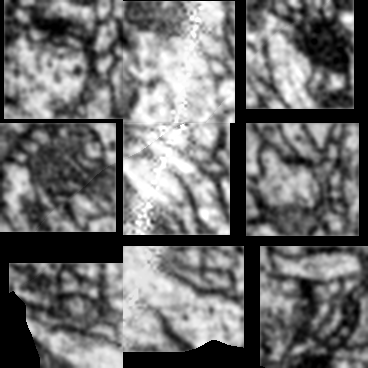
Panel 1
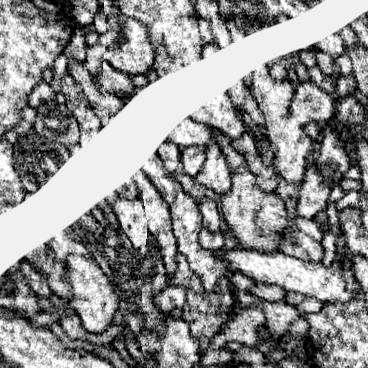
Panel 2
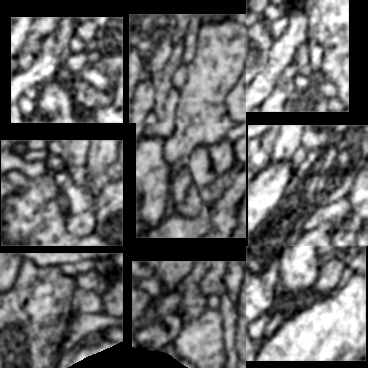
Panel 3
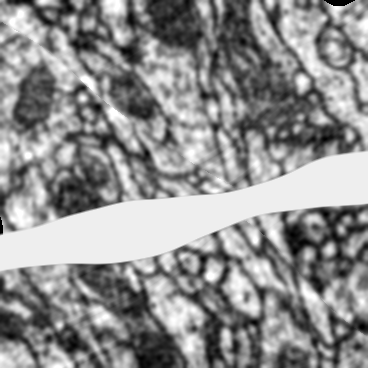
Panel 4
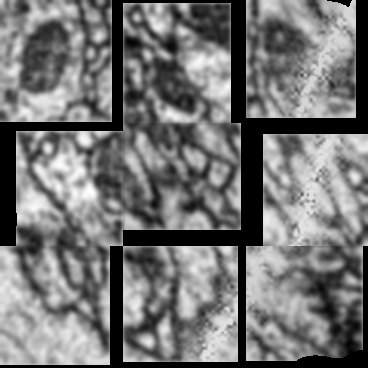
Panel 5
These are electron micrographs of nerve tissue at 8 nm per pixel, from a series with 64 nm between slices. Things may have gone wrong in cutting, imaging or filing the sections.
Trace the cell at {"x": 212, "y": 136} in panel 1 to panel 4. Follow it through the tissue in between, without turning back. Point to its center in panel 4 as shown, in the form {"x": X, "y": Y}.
{"x": 214, "y": 269}

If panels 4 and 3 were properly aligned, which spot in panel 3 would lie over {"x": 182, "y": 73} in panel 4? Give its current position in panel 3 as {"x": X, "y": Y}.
{"x": 208, "y": 57}

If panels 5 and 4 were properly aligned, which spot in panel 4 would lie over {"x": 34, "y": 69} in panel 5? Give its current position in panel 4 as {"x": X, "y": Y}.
{"x": 27, "y": 100}

